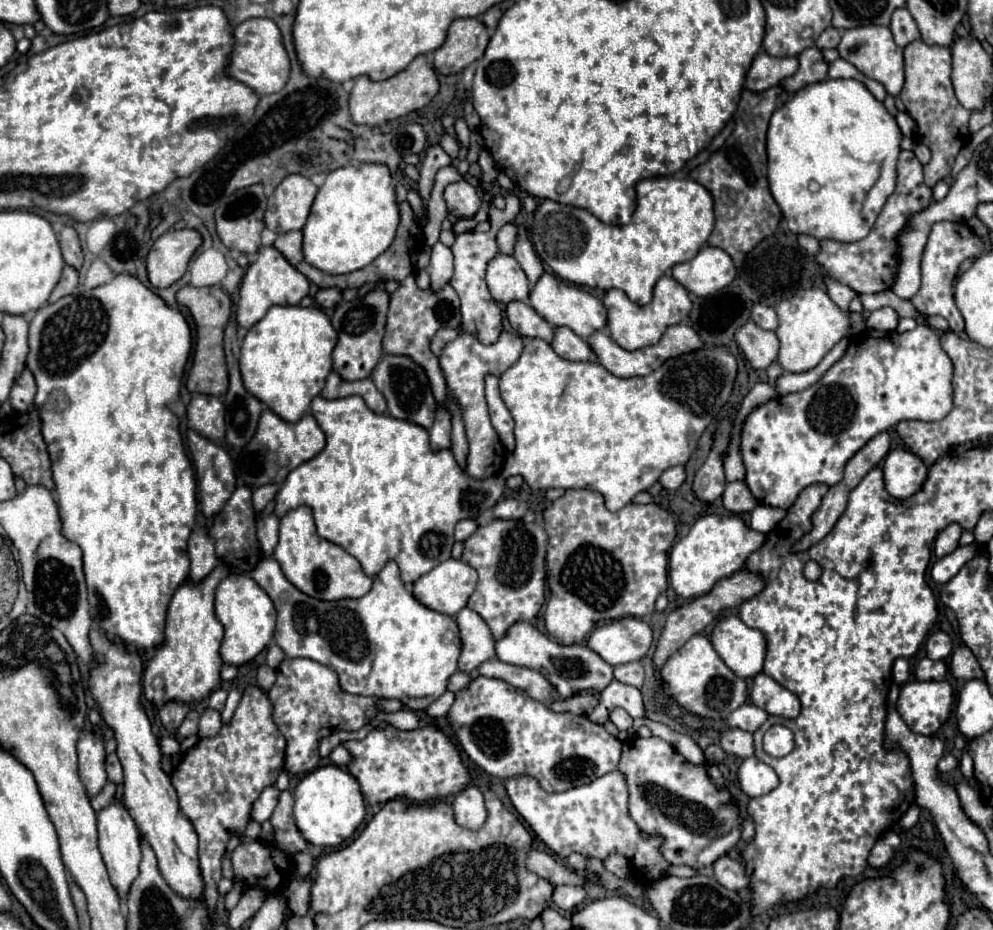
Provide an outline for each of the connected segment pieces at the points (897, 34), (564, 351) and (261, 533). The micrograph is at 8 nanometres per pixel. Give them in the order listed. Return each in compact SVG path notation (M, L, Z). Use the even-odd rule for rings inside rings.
M898 8L894 10L894 16L890 20L890 30L892 30L892 36L894 36L894 42L904 48L908 46L910 42L918 40L920 38L920 32L918 32L918 26L914 24L914 18L910 16L910 12L906 8Z
M560 326L554 332L554 340L550 342L550 346L554 348L554 352L566 360L596 360L594 352L590 350L590 346L586 344L586 340L582 340L580 336L576 336L570 328Z
M268 514L258 520L258 540L262 544L264 556L272 556L276 544L278 544L278 516Z

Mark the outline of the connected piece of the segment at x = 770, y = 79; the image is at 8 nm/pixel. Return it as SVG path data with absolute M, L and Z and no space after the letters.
M760 52L752 62L752 74L746 72L746 88L752 92L762 92L776 86L782 78L792 76L798 70L796 56L776 58L766 52Z

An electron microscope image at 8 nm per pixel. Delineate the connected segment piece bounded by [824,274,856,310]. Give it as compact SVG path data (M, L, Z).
M824 274L824 282L826 282L826 288L828 288L828 296L842 308L842 310L848 310L850 306L850 300L856 296L856 292L846 286L846 284L838 284L838 280L834 280L832 276Z

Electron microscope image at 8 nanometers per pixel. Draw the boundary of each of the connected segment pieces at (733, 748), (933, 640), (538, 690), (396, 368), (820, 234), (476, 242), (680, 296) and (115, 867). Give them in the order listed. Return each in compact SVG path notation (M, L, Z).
M726 728L720 730L720 744L728 754L734 754L738 758L748 758L754 754L752 734L740 728Z
M934 632L926 640L926 656L930 660L946 660L952 654L952 640L946 632Z
M494 658L494 660L486 660L486 664L480 664L478 672L488 678L504 680L504 682L524 690L526 694L530 694L534 700L548 702L550 698L556 698L556 690L552 688L552 684L536 670L512 666L512 664L506 664L506 662L500 662L498 658Z
M384 352L380 362L374 366L374 372L370 374L370 378L376 384L376 388L384 394L386 404L388 404L388 412L394 418L410 420L410 422L420 424L424 428L430 428L434 424L436 400L432 396L430 382L428 382L424 368L414 364L414 360L410 360L408 356L394 356L394 354Z
M828 78L798 90L792 100L788 100L772 114L766 144L770 192L778 202L788 228L794 234L810 234L818 240L862 240L870 232L882 208L882 204L868 204L872 202L868 196L874 182L878 182L882 174L882 166L886 162L892 166L896 164L900 154L900 140L902 134L894 116L890 116L884 104L878 102L858 80Z
M506 196L506 206L504 210L497 209L493 200L489 210L489 221L491 228L488 232L464 232L464 234L456 234L456 242L452 244L452 254L454 254L454 274L450 278L450 286L458 292L460 302L462 302L462 322L455 329L441 328L432 339L430 349L432 353L439 357L442 354L444 346L457 337L457 334L472 334L478 336L478 340L482 340L484 344L494 344L494 340L498 340L498 336L502 334L502 312L496 306L494 298L488 292L486 286L486 264L492 256L498 254L498 246L496 246L496 232L504 226L516 220L520 212L520 200L516 196Z
M664 274L656 286L654 286L654 298L650 304L646 306L638 306L634 302L628 300L628 296L618 290L618 288L612 288L612 290L606 290L604 298L602 298L606 310L608 310L608 332L612 336L612 340L626 348L626 350L634 350L634 348L646 348L650 344L656 344L662 336L662 332L670 326L670 324L680 324L690 308L692 308L692 302L690 302L690 296L686 292L686 288L682 284L678 284L670 274Z
M114 798L110 800L110 804L106 808L102 808L98 812L98 846L100 846L102 858L104 858L104 864L108 868L114 888L118 890L120 898L126 898L130 884L138 876L138 866L140 866L140 858L142 858L140 856L140 832L136 828L134 818L126 810L126 806L122 802L116 802Z

